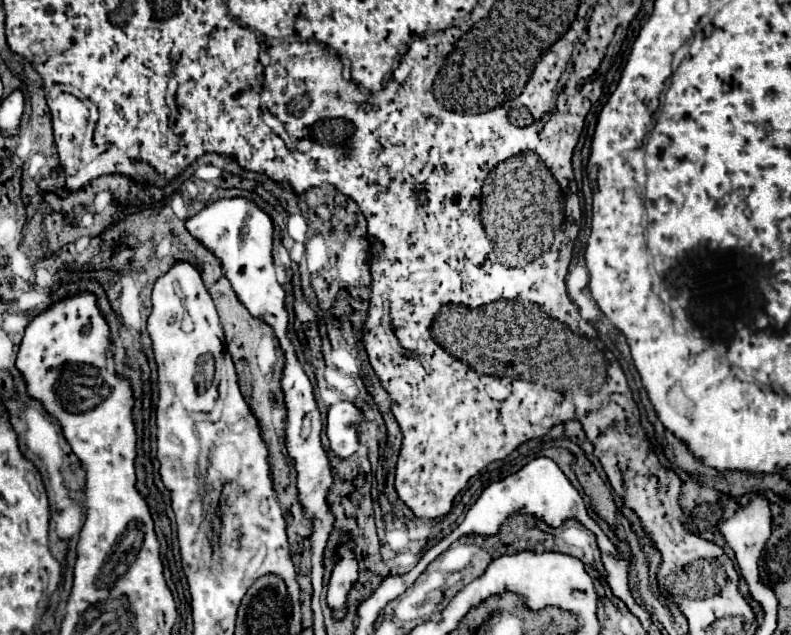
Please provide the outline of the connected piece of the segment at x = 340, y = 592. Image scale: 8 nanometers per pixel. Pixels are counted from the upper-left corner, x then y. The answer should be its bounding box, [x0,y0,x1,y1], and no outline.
[326,551,358,615]

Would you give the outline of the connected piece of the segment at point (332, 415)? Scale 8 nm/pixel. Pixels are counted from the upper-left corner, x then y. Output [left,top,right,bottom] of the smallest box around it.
[328,401,362,455]

